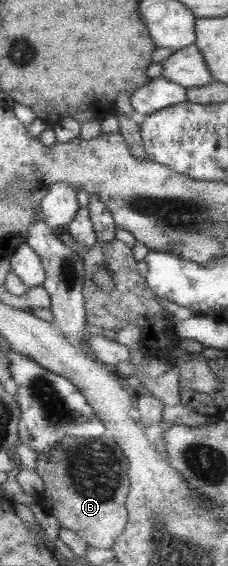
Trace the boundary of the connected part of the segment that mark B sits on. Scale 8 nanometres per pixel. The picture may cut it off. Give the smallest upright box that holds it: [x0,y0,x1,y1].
[37,433,130,549]

